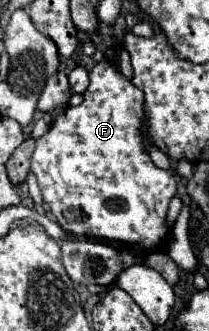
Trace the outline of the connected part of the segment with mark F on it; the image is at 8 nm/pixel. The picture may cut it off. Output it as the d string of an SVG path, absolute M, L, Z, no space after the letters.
M119 54L99 60L89 72L91 84L83 94L83 102L77 108L67 108L57 114L47 134L35 142L31 158L31 170L39 182L41 196L49 204L49 210L57 218L59 226L75 236L101 236L107 240L119 240L129 244L143 244L143 252L161 248L167 240L169 226L165 214L169 202L177 194L177 184L171 172L157 168L143 148L139 136L139 112L143 114L143 94L135 88L119 68Z

